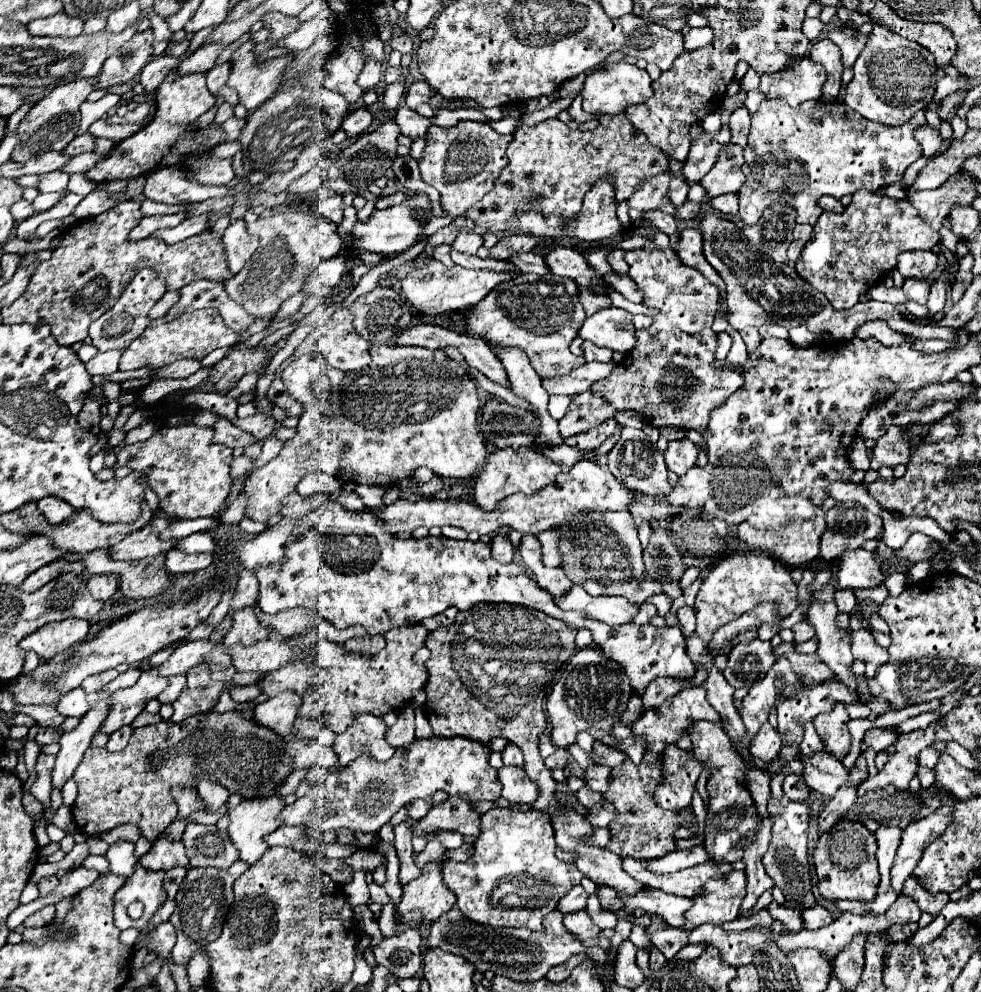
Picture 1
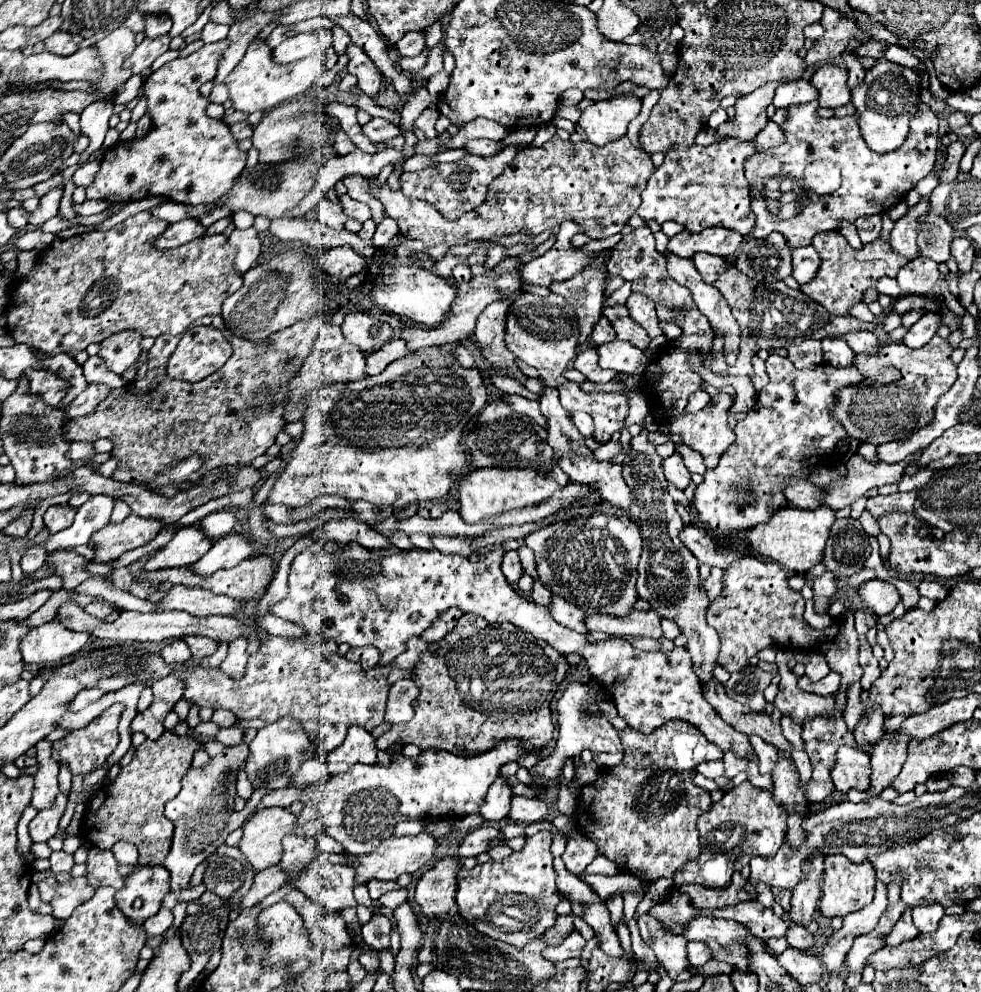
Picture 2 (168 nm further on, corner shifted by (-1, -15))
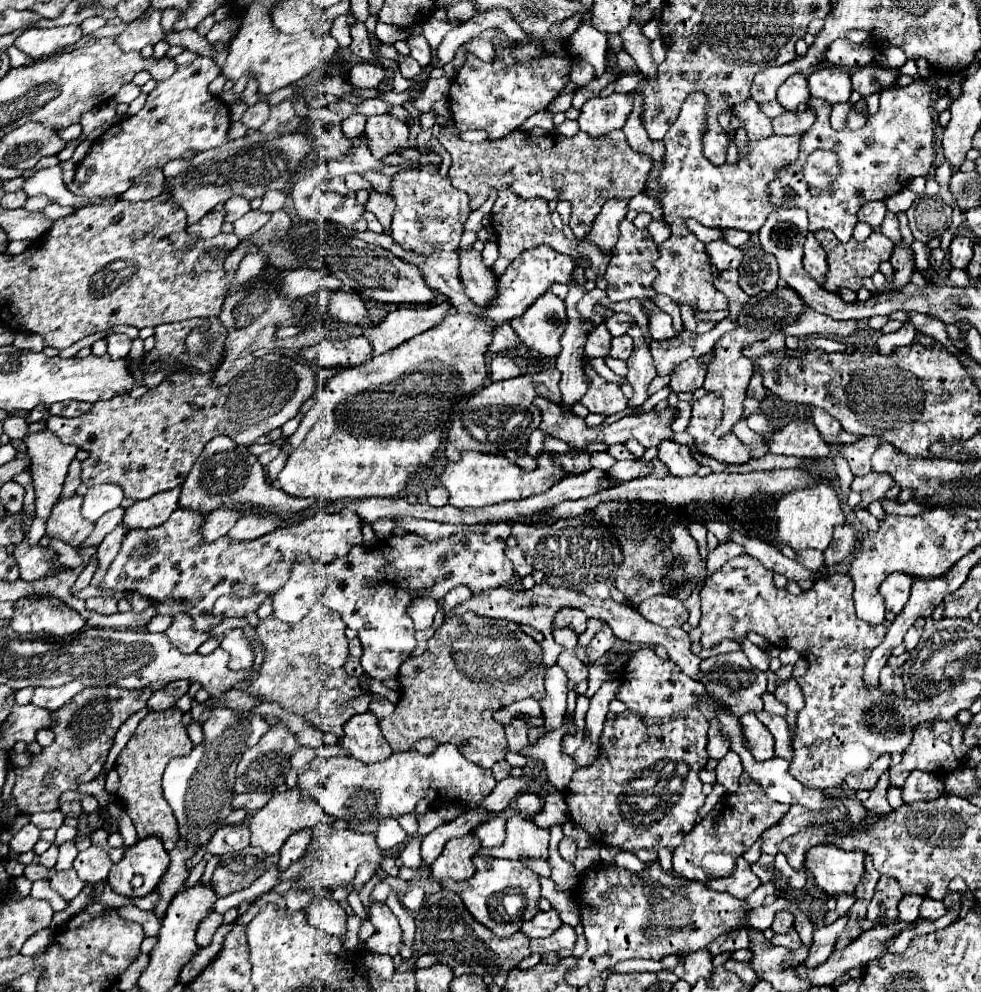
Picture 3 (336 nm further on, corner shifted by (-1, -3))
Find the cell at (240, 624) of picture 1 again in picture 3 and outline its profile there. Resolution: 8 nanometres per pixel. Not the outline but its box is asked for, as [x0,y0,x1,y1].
[221,629,255,671]

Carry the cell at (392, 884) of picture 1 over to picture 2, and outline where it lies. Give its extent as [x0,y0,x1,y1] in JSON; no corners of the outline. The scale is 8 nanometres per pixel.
[359,951,381,973]

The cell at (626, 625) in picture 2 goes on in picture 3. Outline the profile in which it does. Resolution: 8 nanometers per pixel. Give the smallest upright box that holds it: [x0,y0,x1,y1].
[637,595,689,627]

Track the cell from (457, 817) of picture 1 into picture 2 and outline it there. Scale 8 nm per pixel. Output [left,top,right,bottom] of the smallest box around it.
[349,831,437,883]

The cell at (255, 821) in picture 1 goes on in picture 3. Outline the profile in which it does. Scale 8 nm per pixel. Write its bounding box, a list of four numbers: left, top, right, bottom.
[249,787,335,855]

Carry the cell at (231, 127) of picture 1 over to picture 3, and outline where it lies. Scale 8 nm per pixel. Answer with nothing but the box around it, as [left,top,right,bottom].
[241,101,269,129]

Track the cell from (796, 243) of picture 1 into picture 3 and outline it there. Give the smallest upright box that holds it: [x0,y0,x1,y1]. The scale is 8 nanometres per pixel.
[803,233,827,283]

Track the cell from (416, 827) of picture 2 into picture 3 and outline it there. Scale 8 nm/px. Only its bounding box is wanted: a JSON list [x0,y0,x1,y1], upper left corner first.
[373,817,407,851]

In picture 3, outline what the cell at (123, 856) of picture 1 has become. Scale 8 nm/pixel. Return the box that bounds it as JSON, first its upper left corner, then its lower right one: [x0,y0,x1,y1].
[73,845,113,885]

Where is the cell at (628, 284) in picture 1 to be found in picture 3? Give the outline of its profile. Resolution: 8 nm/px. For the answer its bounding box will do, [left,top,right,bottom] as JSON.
[643,299,679,341]

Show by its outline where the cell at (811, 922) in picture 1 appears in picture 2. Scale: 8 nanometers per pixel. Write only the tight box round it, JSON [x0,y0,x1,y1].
[785,925,815,951]

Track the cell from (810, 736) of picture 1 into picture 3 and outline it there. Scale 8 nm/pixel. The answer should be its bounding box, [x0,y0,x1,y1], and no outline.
[775,679,803,711]

